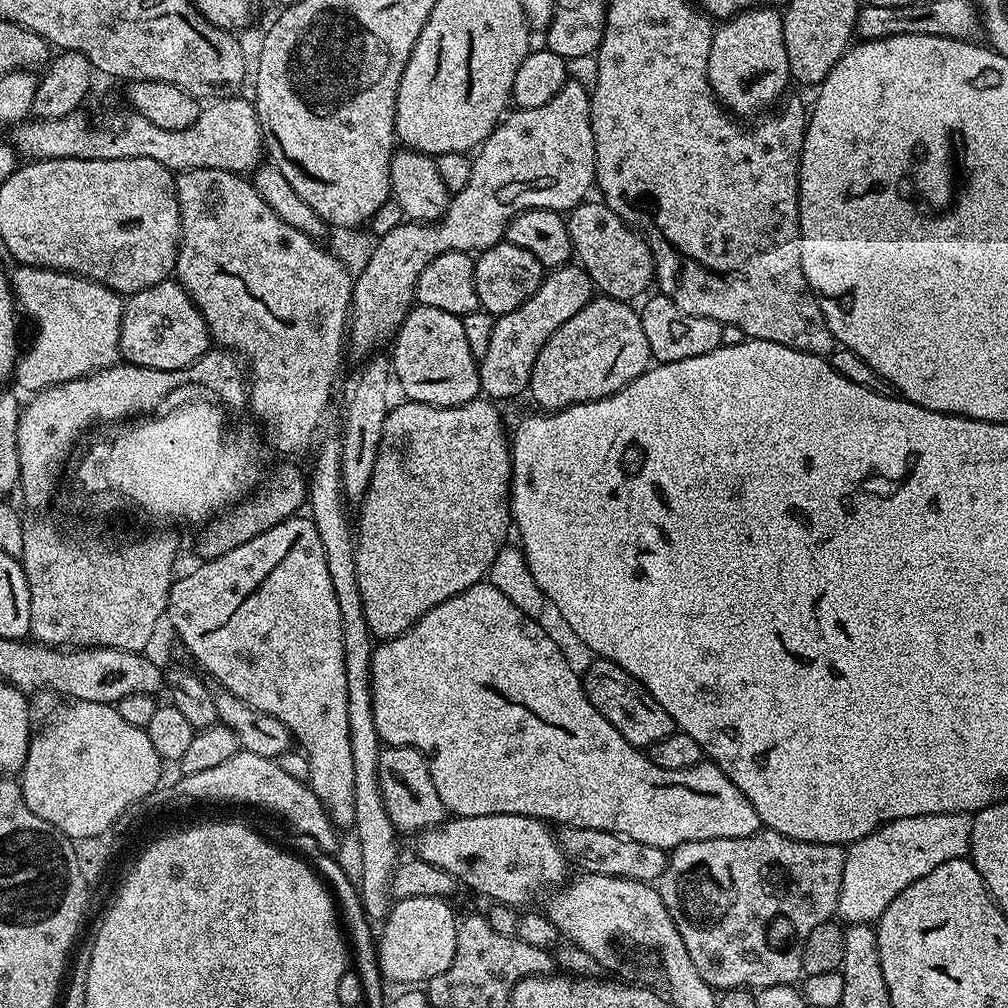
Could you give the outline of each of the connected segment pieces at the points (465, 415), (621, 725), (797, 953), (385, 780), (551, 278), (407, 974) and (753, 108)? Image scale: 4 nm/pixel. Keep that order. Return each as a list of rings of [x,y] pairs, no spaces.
[[[477,398],[466,402],[462,406],[450,406],[449,408],[439,408],[438,406],[430,406],[429,404],[423,404],[422,402],[414,402],[413,400],[405,399],[404,404],[389,407],[388,417],[386,422],[382,426],[382,442],[378,446],[378,454],[374,458],[374,474],[370,478],[370,486],[364,492],[364,499],[359,501],[358,508],[360,508],[360,524],[355,525],[354,539],[356,541],[356,577],[358,578],[358,590],[362,594],[362,606],[364,607],[364,613],[366,614],[366,622],[368,623],[368,629],[372,631],[373,637],[377,641],[383,642],[386,640],[393,640],[394,637],[400,636],[411,624],[416,624],[422,617],[427,614],[434,606],[438,606],[442,602],[446,602],[446,598],[454,598],[458,594],[462,594],[470,586],[481,583],[487,577],[490,566],[494,562],[494,558],[498,554],[498,550],[503,548],[506,541],[509,539],[508,528],[510,532],[510,525],[512,524],[512,506],[510,503],[510,493],[512,490],[512,454],[510,451],[510,436],[506,431],[504,432],[504,420],[500,417],[500,412],[495,403],[488,398]]]
[[[603,658],[593,660],[596,661],[582,672],[586,698],[604,715],[606,722],[610,722],[610,726],[614,726],[614,730],[618,730],[618,734],[626,738],[626,742],[630,742],[635,748],[647,750],[671,732],[677,731],[670,714],[666,714],[666,710],[658,706],[646,686],[635,680],[621,664]]]
[[[761,830],[746,838],[714,838],[686,842],[671,849],[666,870],[660,875],[658,887],[662,902],[666,902],[666,910],[670,910],[670,918],[674,918],[674,926],[678,926],[678,934],[682,934],[682,942],[686,942],[686,950],[694,966],[698,966],[698,974],[706,978],[711,988],[727,990],[729,988],[747,988],[759,990],[783,984],[795,985],[803,973],[803,950],[810,934],[816,926],[831,921],[836,912],[836,903],[840,897],[842,886],[842,870],[844,869],[845,849],[838,844],[822,842],[798,842],[794,838],[786,838],[777,832]]]
[[[385,747],[378,762],[378,782],[390,822],[397,833],[419,834],[427,828],[443,825],[446,809],[438,790],[434,790],[434,778],[430,778],[428,759],[417,748]]]
[[[565,266],[551,269],[540,283],[540,289],[526,298],[522,306],[510,310],[505,316],[495,317],[496,325],[490,334],[486,354],[478,362],[480,390],[493,401],[508,400],[527,389],[532,377],[532,367],[542,350],[556,331],[559,330],[582,306],[593,299],[594,285],[584,269],[579,266]]]
[[[419,896],[396,900],[389,907],[387,916],[383,917],[384,929],[378,932],[377,960],[380,963],[381,974],[385,981],[393,980],[400,986],[420,986],[442,974],[454,962],[456,957],[456,929],[458,916],[452,913],[447,899],[438,896]]]
[[[761,6],[746,8],[721,24],[724,25],[721,28],[719,25],[713,31],[708,59],[708,81],[712,87],[712,95],[729,113],[740,118],[755,117],[760,114],[755,112],[768,107],[771,109],[789,91],[784,17],[779,11]]]

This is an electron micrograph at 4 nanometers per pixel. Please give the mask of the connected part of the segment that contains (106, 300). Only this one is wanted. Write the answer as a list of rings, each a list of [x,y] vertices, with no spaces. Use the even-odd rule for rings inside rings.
[[[20,266],[11,273],[10,283],[15,303],[36,323],[36,337],[28,349],[23,349],[17,359],[14,373],[15,383],[20,383],[28,391],[35,394],[62,382],[77,380],[92,372],[100,372],[121,363],[120,327],[124,313],[125,297],[120,293],[99,284],[97,280],[87,280],[85,276],[75,276],[72,272],[55,272],[53,268],[29,268]]]

